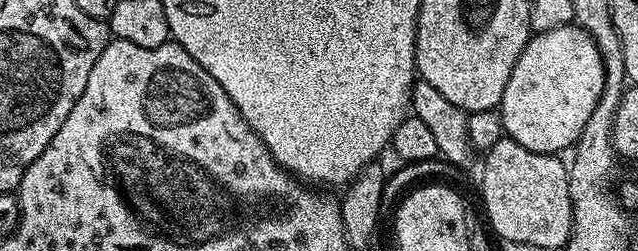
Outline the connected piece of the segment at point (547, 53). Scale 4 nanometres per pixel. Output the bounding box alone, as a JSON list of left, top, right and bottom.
[501,24,606,155]

